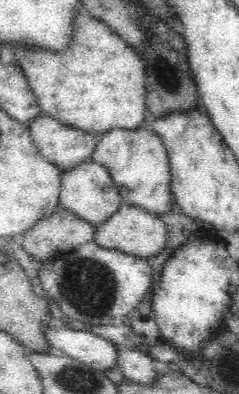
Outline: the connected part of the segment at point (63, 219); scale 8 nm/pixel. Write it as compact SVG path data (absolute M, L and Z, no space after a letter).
M59 207L54 214L42 218L32 228L26 230L20 239L24 250L33 256L38 263L48 262L48 260L56 258L58 254L66 254L66 252L76 250L84 242L92 242L94 240L94 226L82 220L77 214Z

